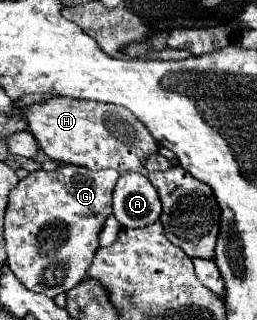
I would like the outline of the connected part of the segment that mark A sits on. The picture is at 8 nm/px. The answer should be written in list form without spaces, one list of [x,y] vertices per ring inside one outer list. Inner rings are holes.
[[[124,174],[114,188],[114,218],[124,228],[144,228],[154,224],[162,214],[158,192],[150,180],[140,174]]]

